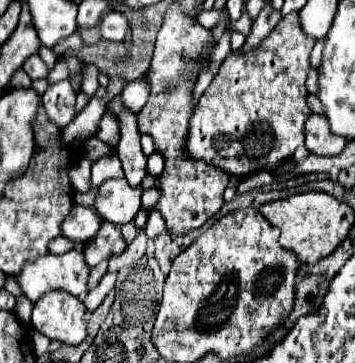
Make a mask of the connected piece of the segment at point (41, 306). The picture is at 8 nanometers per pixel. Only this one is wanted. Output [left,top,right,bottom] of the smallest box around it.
[32,290,86,346]

